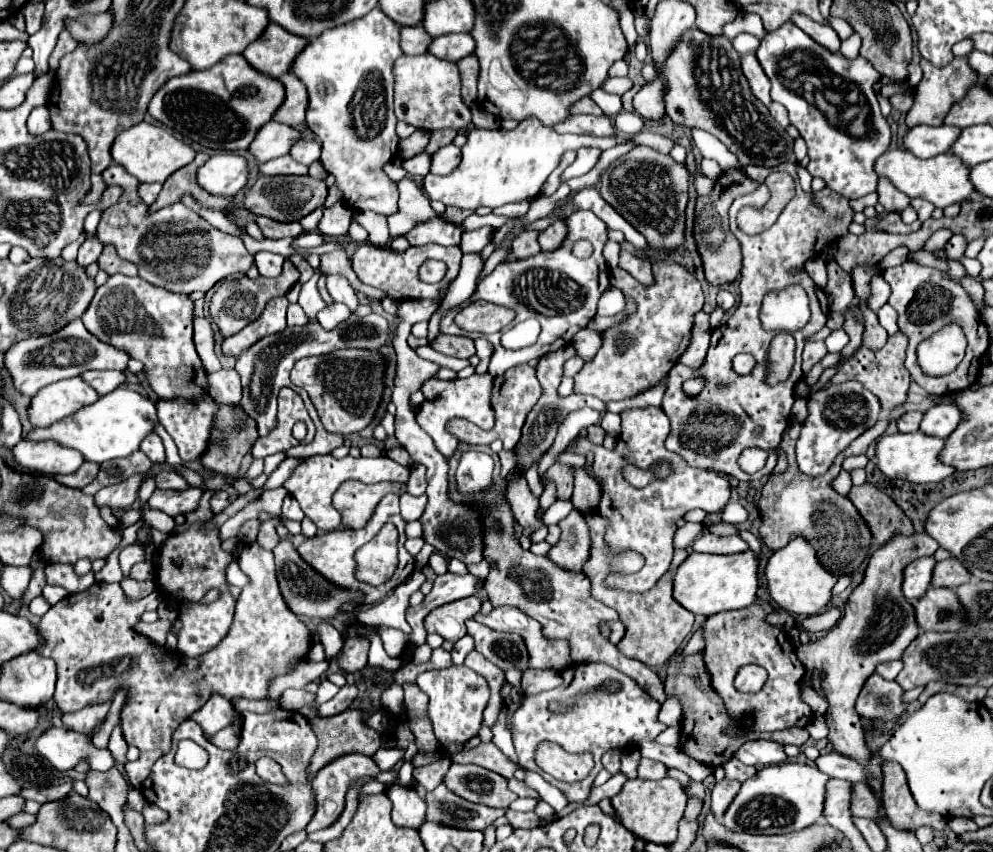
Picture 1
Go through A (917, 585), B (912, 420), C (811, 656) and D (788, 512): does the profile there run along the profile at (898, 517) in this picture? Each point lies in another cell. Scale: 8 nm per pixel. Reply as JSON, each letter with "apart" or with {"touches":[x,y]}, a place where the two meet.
{"A":"apart","B":"apart","C":{"touches":[894,535]},"D":{"touches":[861,517]}}

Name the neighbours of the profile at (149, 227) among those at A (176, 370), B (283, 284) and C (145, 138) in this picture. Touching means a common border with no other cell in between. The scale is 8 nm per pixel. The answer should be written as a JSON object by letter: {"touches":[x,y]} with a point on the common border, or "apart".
{"A":{"touches":[161,286]},"B":{"touches":[234,275]},"C":{"touches":[127,170]}}

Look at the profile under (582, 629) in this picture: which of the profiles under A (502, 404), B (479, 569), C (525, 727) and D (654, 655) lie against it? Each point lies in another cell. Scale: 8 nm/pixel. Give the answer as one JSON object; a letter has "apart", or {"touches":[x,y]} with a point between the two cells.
{"A":{"touches":[472,445]},"B":{"touches":[491,566]},"C":{"touches":[624,674]},"D":{"touches":[598,599]}}

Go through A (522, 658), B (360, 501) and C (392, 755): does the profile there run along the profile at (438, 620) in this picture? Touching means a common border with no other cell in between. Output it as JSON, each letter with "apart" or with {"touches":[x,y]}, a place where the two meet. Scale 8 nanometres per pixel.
{"A":{"touches":[465,624]},"B":"apart","C":"apart"}

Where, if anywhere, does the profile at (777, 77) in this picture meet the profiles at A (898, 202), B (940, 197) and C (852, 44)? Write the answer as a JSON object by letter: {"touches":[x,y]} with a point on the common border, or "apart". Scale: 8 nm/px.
{"A":{"touches":[876,183]},"B":{"touches":[876,160]},"C":{"touches":[847,58]}}

